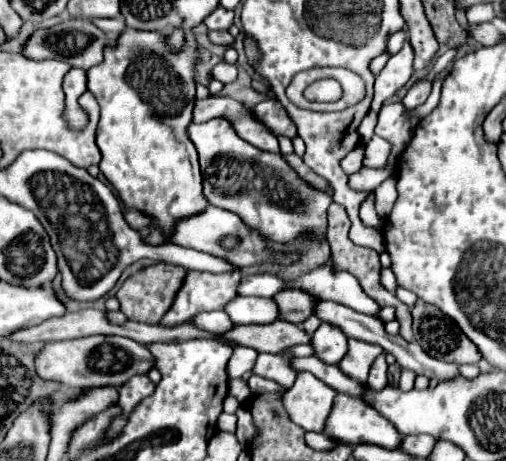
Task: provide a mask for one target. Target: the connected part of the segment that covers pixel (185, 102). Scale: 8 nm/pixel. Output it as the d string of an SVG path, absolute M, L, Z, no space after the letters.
M127 29L115 49L105 49L105 59L87 71L87 89L95 95L101 107L101 121L97 127L97 147L101 149L99 169L107 177L107 181L115 187L121 203L125 207L143 211L143 215L151 215L163 231L163 237L169 241L173 235L173 227L191 215L199 215L199 211L207 209L207 199L203 195L203 177L197 163L197 153L193 143L187 137L187 125L191 123L191 111L195 101L195 81L193 81L193 65L197 43L193 33L187 33L187 47L181 53L171 55L165 49L163 37L151 31L135 31Z

